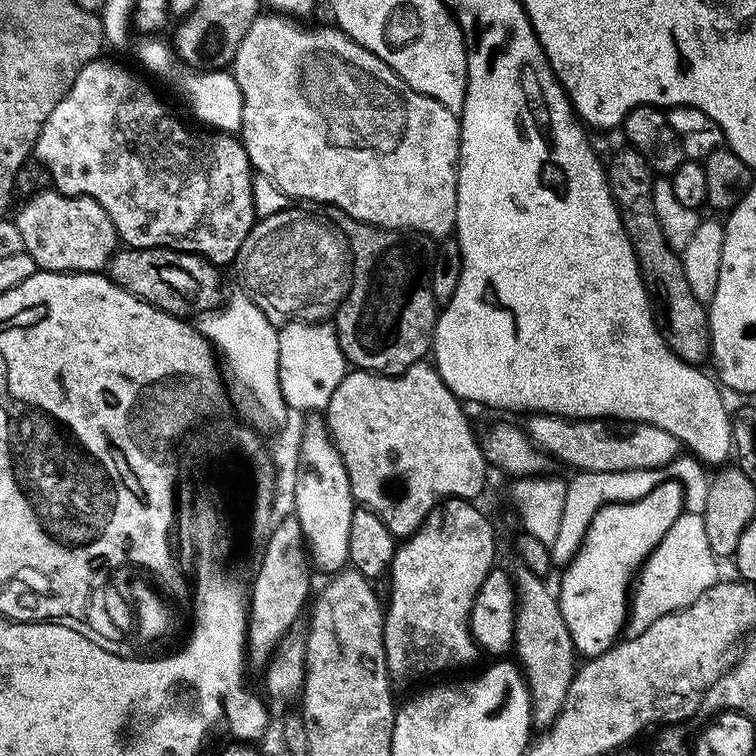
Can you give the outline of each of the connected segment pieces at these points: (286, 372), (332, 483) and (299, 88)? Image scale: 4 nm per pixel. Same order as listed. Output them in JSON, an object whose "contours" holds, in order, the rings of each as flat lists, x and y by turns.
{"contours":[[[287,321,279,330,279,388,289,409,311,412,327,409,334,390,348,373,348,363,337,342,335,329,324,322]],[[321,434,316,444,301,446,302,471,296,484,294,506,295,523,302,526,310,563,317,573,335,574,348,564,350,550,350,518,354,501,346,466,327,435]],[[261,14,257,16,256,21,250,26,250,30,246,30,246,38,242,38,242,46,238,46,238,54,232,60,230,71,232,77,238,82,238,86,242,90,242,98,244,105,242,106,242,122,238,133,239,139,244,139,244,152,248,155,248,160,253,164,251,167,257,173,266,178,270,178,270,182,274,182,274,186,278,186,278,190,282,190,293,201,296,200,313,200,316,204,324,204,323,206,331,206,341,208,346,214,350,214,354,218,358,218,367,224,379,224,381,228,390,228,393,230,408,230,404,228,413,228,416,232,425,232,428,236,436,236,435,238,444,238,455,229,456,226,456,169,460,167,460,117,455,111,447,108,442,102,436,101,426,94,418,93,411,89,410,86,403,81,394,70,386,64,382,58,375,56,370,50,366,50,358,42,350,39,345,32,340,31,335,26,329,28,303,28,299,19,293,18,287,14]]]}

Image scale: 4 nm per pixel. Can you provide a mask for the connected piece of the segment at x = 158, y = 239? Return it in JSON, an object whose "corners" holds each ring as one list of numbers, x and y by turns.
{"corners":[[110,68,107,70,105,80,100,78,96,82,96,91,83,86,73,89,73,96,69,95,54,106,50,118,42,126,42,134,38,134,38,142,34,149,34,156,39,163,52,175,55,191,63,196,89,196,96,200,106,210,110,222,114,222,114,230,121,245,130,248,173,248,179,252,192,252,196,256,202,256,217,266,231,265,239,252,239,247,250,234,252,225,257,221,256,207,254,206,254,194,252,193,253,173,232,172,232,156,228,152,200,152,200,148,216,148,222,140,221,133,215,130,200,130,195,132,187,128,178,117,172,116,170,109,164,105,164,100,156,96,155,92,144,80,139,80,128,68]]}

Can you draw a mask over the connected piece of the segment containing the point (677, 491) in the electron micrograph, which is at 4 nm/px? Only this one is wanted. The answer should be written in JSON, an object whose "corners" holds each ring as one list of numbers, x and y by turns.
{"corners":[[667,480,650,494,633,500,630,504,607,504,598,510,598,514,594,514,576,557,563,569,560,592,558,588,560,613,566,622,566,630,570,630,572,645,581,657,591,658,609,652,613,644,621,639,620,631,626,628,626,621,630,616,630,589,633,587,634,577,648,555,658,546,658,542,666,538,666,530,670,530,670,526,678,522,684,511,684,488,677,480]]}

